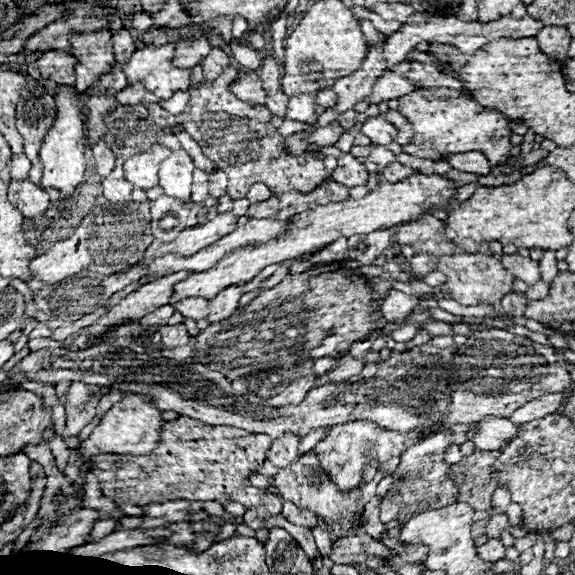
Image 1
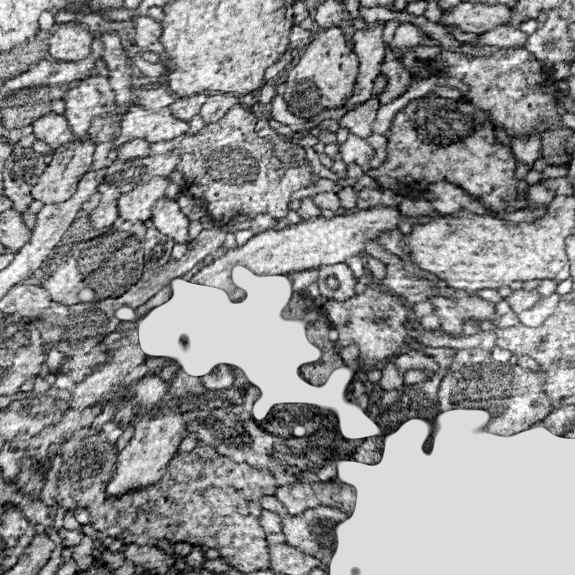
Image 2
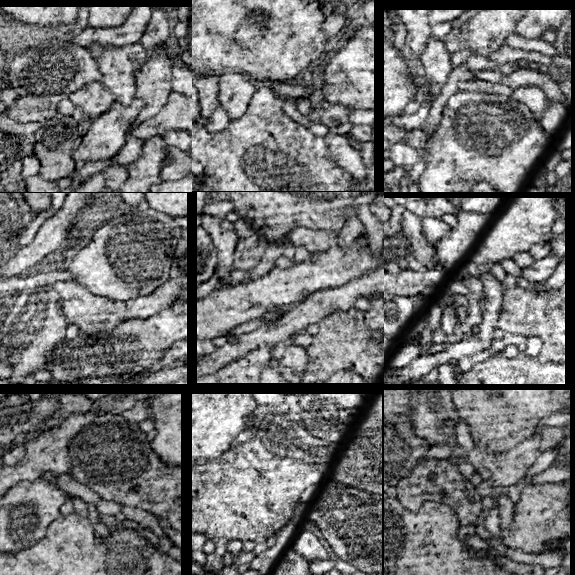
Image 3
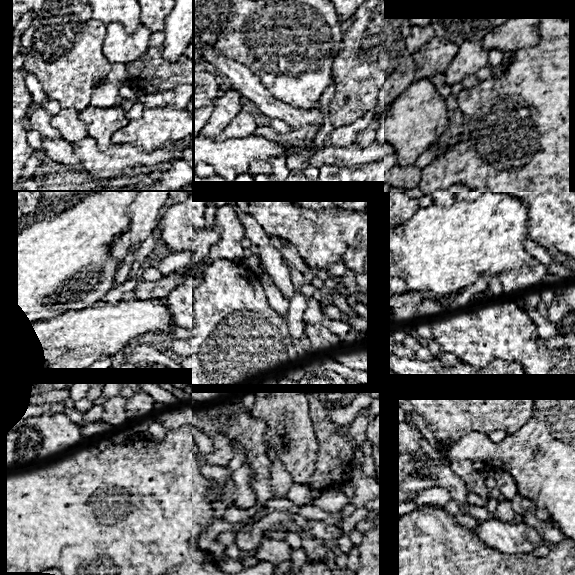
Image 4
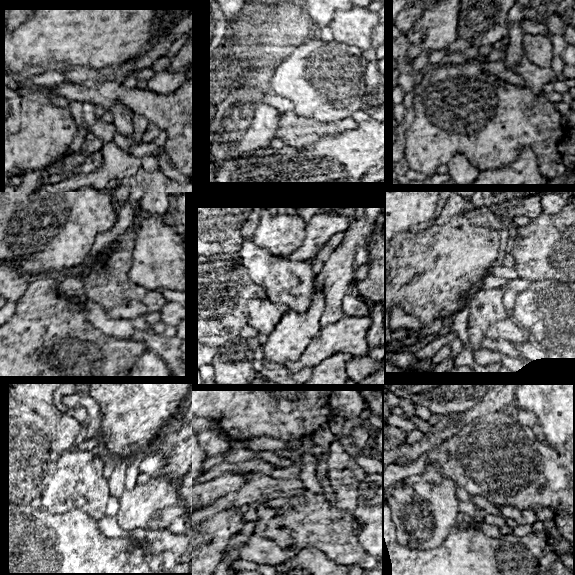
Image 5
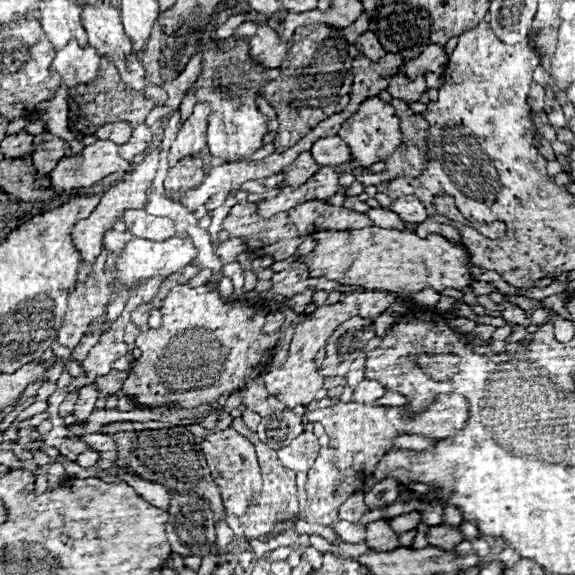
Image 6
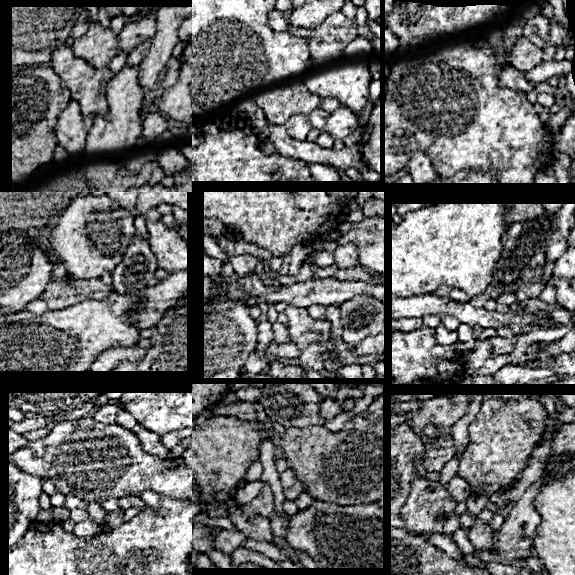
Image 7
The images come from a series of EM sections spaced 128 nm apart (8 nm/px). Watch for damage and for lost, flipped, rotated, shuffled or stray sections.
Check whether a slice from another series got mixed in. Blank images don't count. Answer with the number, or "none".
none

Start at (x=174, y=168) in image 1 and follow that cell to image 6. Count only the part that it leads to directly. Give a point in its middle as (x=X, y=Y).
(x=201, y=350)

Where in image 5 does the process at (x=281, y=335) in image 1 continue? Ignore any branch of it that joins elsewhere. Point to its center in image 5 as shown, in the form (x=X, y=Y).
(x=309, y=523)

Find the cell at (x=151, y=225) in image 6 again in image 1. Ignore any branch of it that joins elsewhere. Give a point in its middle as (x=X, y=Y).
(x=143, y=173)

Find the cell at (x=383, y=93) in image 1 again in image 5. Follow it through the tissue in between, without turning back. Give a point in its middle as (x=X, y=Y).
(x=155, y=300)

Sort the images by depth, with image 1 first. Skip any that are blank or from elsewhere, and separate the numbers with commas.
1, 2, 3, 5, 7, 4, 6

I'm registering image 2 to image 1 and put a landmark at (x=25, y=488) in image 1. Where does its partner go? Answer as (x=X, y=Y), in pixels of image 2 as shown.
(x=34, y=552)

